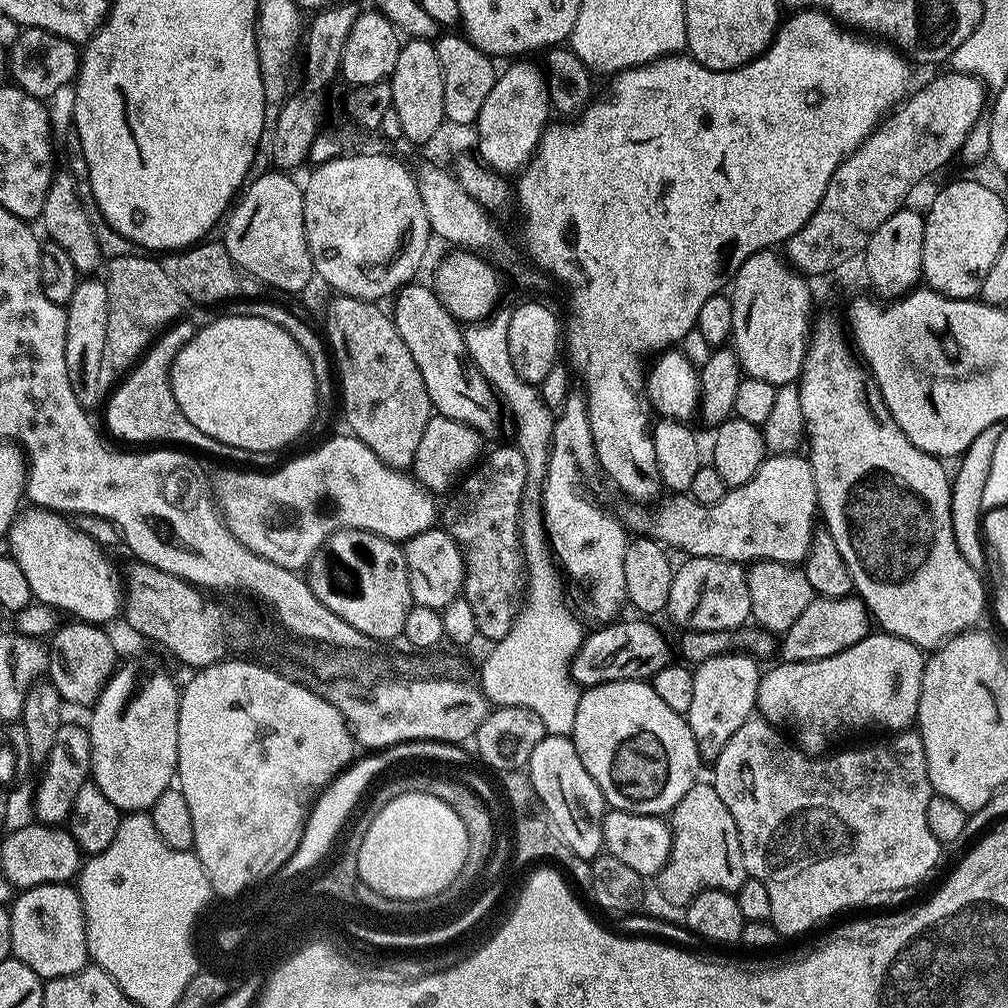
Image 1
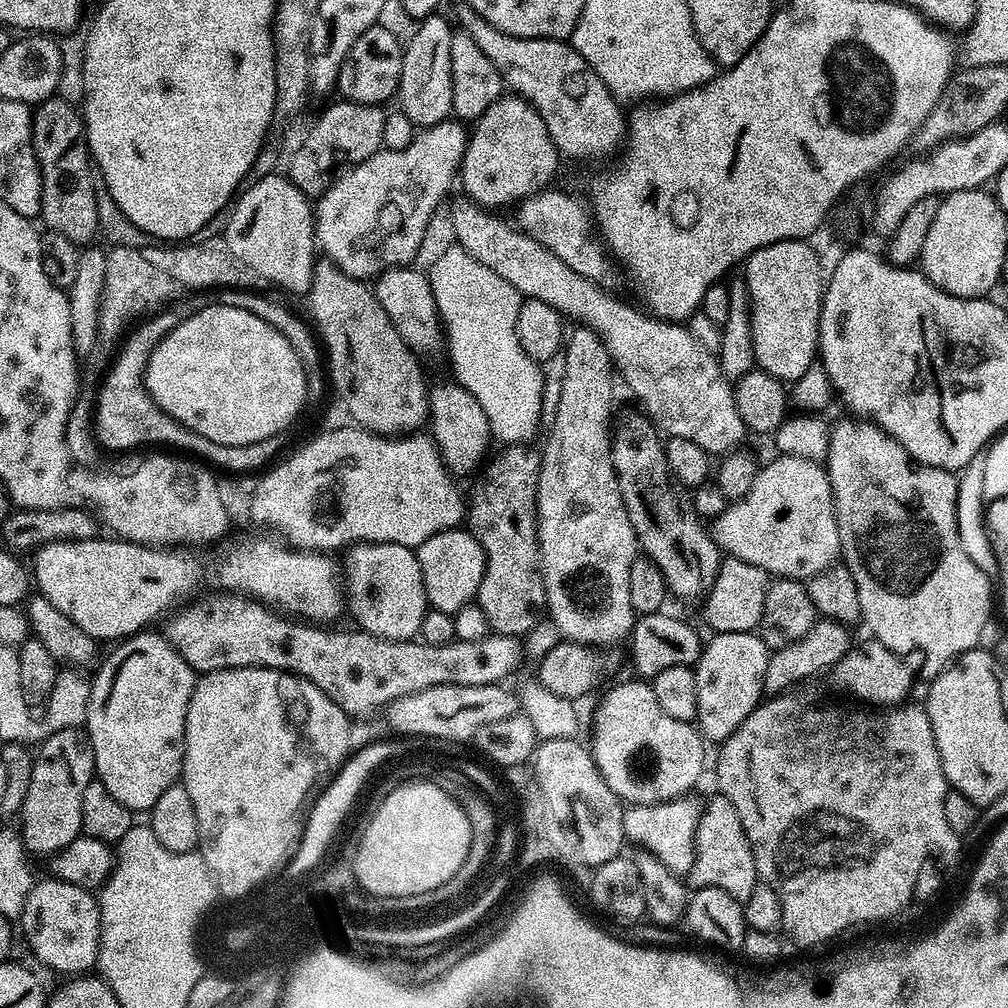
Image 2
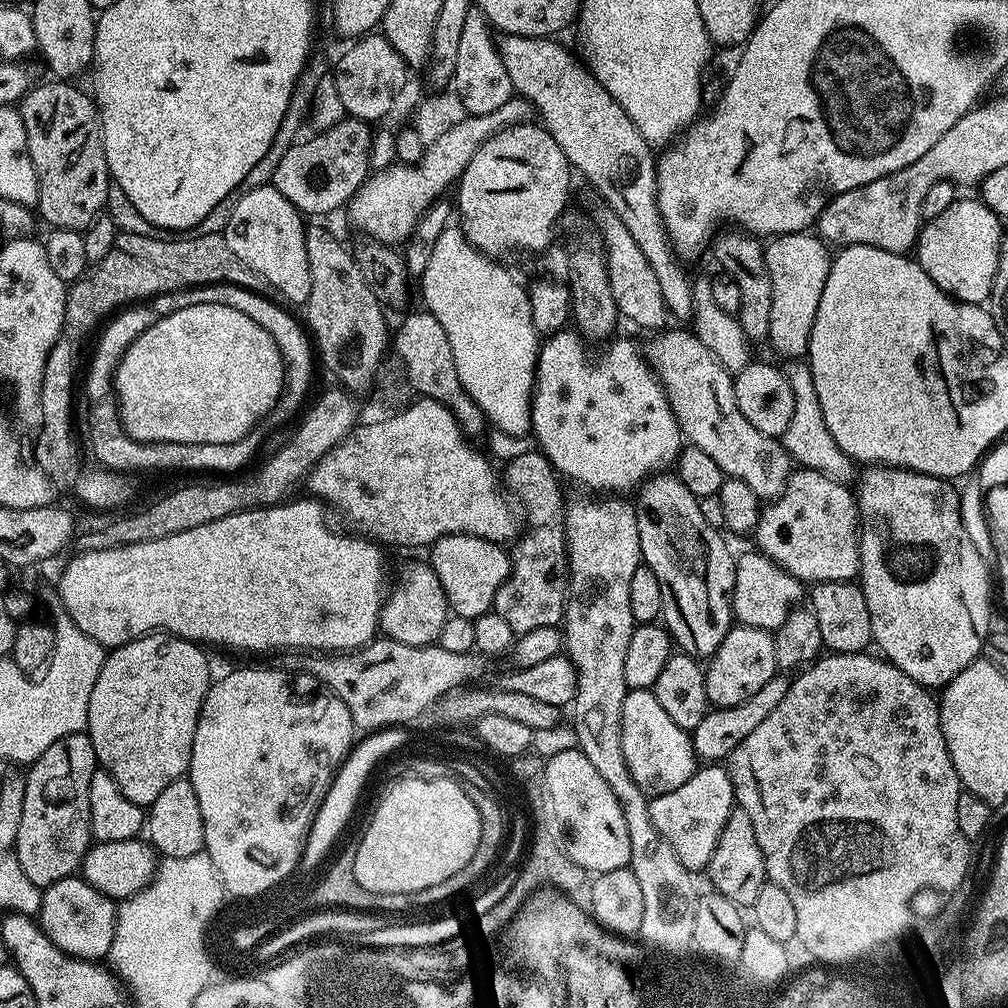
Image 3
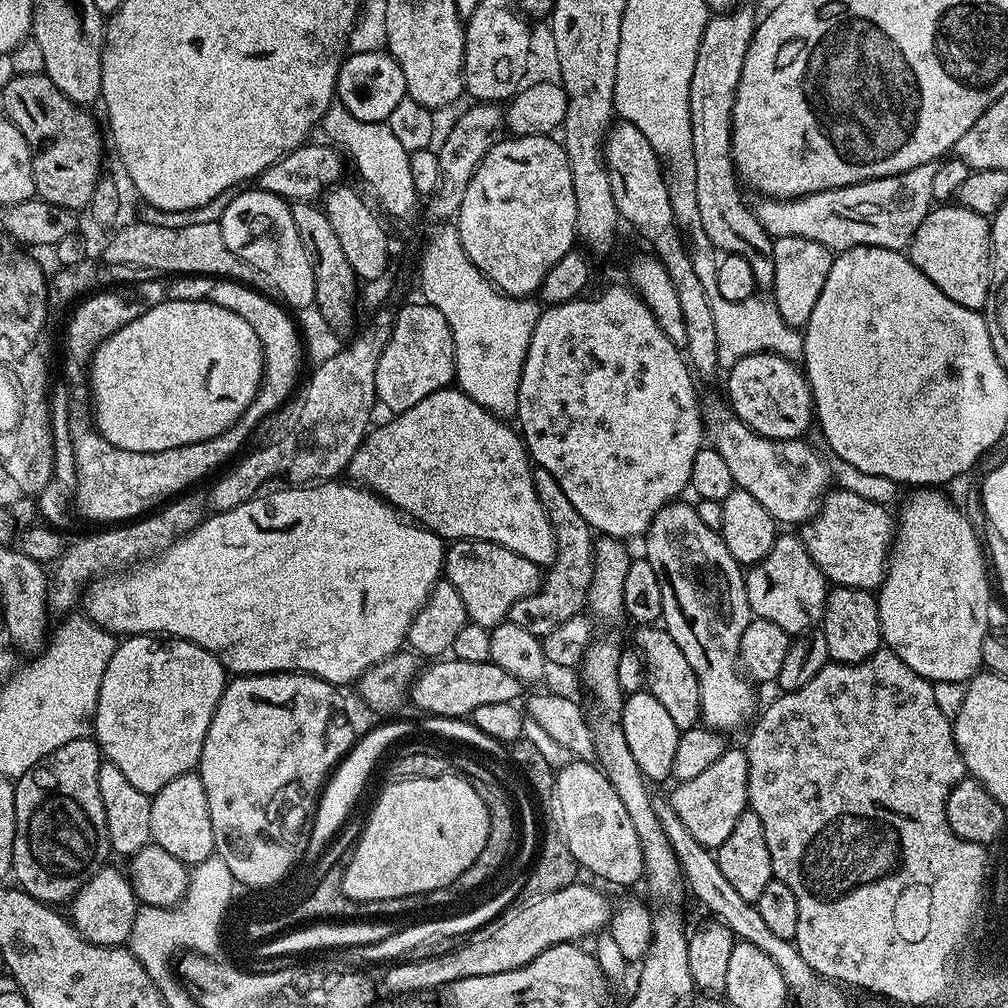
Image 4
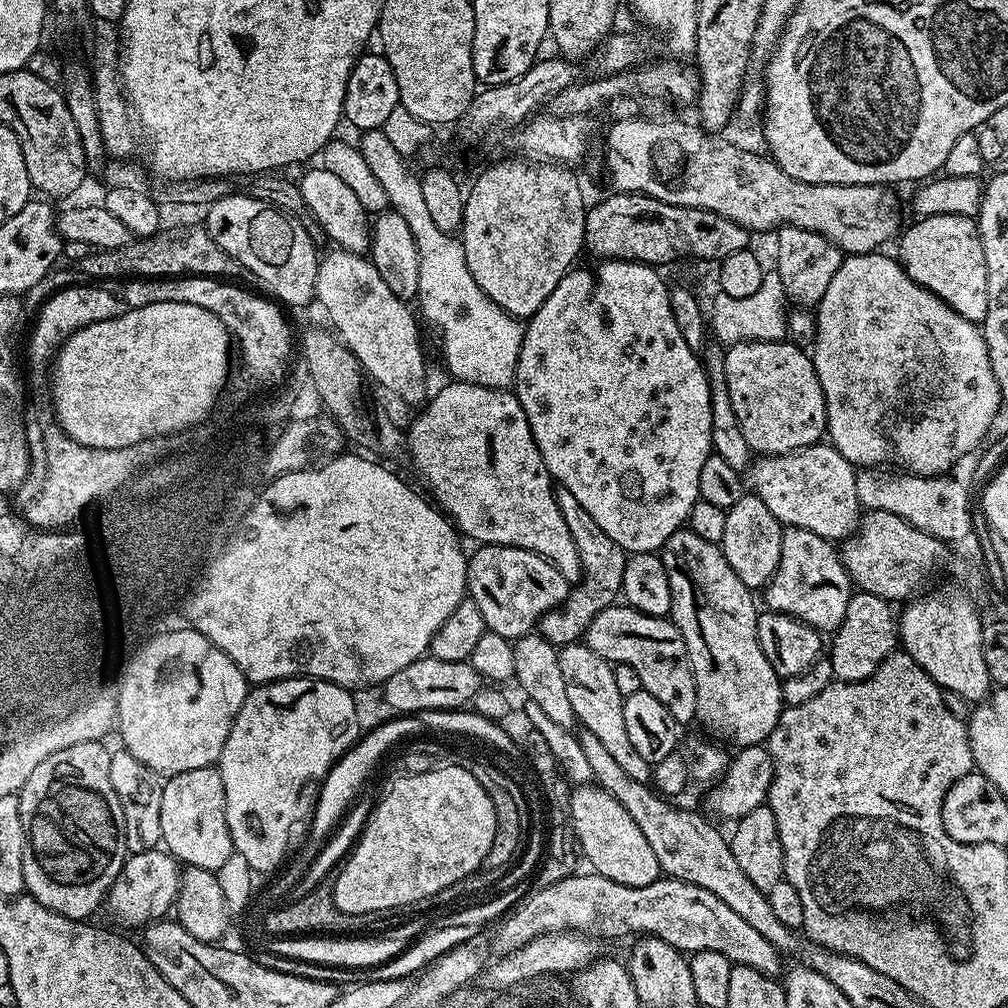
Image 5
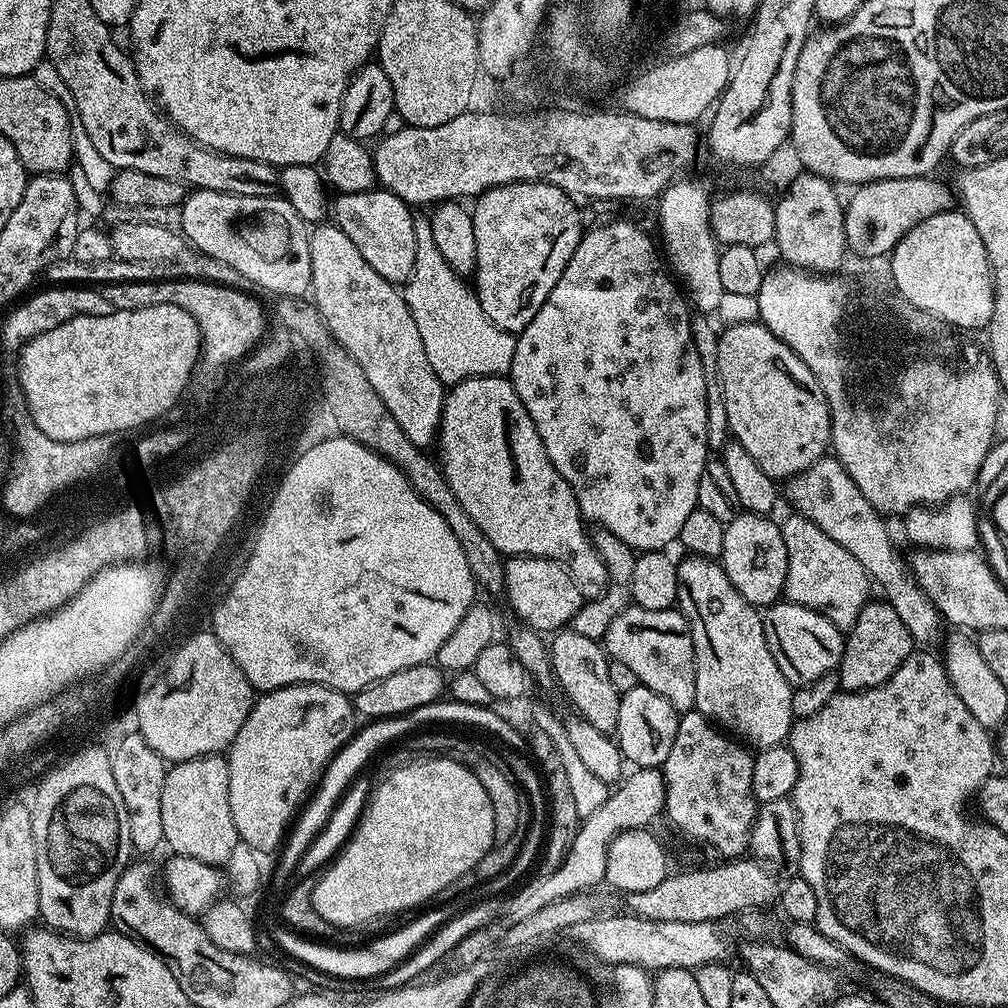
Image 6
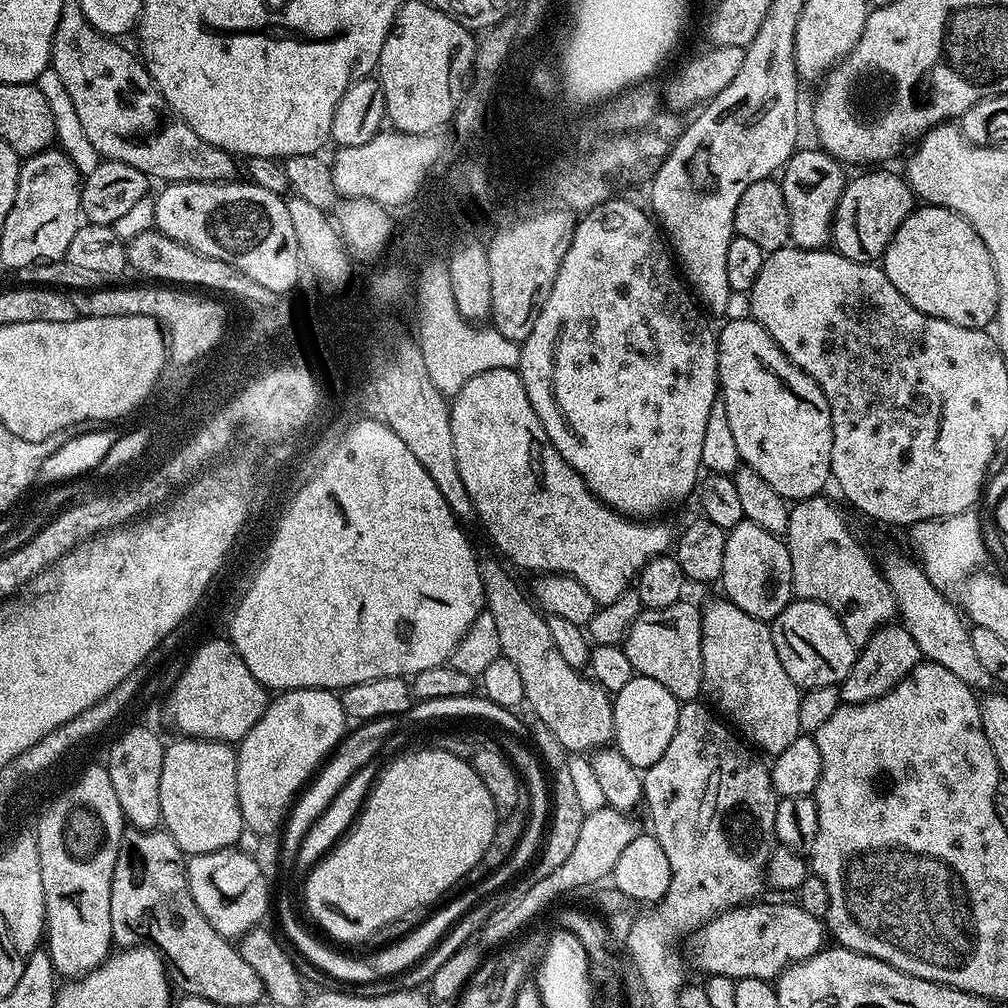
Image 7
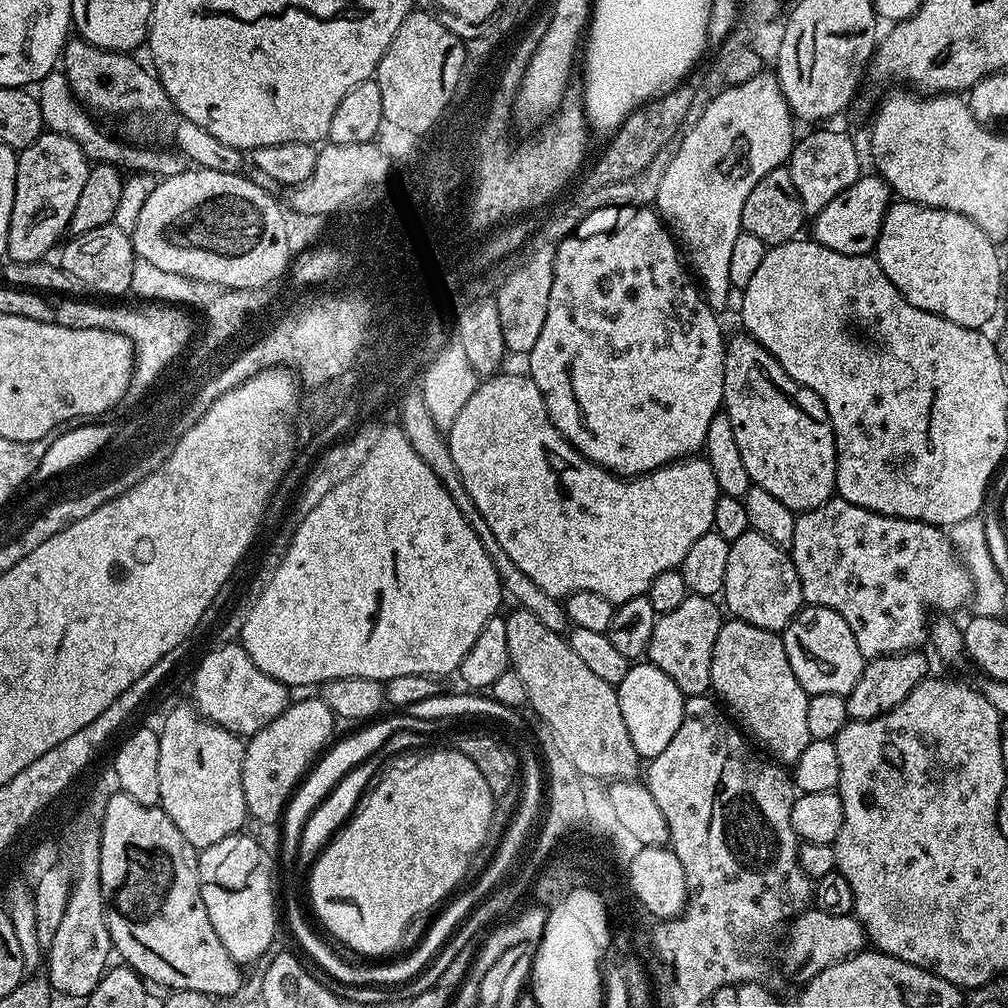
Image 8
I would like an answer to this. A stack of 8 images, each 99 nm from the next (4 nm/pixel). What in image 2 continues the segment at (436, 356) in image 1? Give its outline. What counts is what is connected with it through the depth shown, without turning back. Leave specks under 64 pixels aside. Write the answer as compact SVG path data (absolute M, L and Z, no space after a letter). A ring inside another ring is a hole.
M397 266L388 268L374 280L374 291L382 310L394 322L398 334L409 348L421 357L428 356L431 352L441 351L442 325L440 311L434 302L432 287L427 275L413 266Z

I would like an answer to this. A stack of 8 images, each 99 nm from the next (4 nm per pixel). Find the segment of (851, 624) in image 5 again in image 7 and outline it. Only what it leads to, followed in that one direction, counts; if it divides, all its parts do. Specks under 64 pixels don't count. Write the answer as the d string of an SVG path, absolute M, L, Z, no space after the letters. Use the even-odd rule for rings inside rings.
M899 622L885 624L857 651L852 673L838 686L840 699L846 704L865 704L874 698L882 698L882 694L894 690L902 678L909 676L921 660L918 642L910 638L904 625Z

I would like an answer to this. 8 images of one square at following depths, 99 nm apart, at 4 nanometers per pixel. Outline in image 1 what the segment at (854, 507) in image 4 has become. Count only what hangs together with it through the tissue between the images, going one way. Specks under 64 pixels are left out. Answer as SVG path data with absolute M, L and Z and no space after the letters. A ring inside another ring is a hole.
M800 454L769 455L762 466L758 466L750 482L737 488L729 488L728 493L713 504L700 504L688 494L672 494L667 498L669 500L659 501L661 504L656 514L648 513L647 507L635 502L629 503L629 508L622 512L622 519L633 533L651 536L672 550L681 548L685 557L705 556L737 562L769 560L800 566L808 557L818 528L818 494L814 486L812 465Z

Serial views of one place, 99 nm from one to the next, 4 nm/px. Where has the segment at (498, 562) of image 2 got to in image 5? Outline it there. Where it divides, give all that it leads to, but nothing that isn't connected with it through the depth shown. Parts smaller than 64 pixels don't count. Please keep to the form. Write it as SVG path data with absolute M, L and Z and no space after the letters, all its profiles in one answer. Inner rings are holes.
M562 487L556 488L556 501L558 510L566 518L566 526L570 526L570 534L574 538L574 546L578 546L578 558L580 559L580 578L578 583L569 591L568 596L554 610L550 610L540 620L538 634L546 642L556 645L557 649L564 648L568 644L575 644L583 637L584 632L602 614L602 610L613 607L621 595L622 570L626 553L624 549L582 510L578 498L570 494L570 490Z

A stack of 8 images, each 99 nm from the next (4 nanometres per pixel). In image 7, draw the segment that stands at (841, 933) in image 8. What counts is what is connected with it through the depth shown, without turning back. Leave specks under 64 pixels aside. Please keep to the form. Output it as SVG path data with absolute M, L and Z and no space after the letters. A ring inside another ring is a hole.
M796 902L760 903L739 904L737 908L720 912L687 937L686 956L691 967L693 964L708 976L729 976L735 981L758 978L772 982L792 964L810 958L825 947L826 924L821 917L806 914Z

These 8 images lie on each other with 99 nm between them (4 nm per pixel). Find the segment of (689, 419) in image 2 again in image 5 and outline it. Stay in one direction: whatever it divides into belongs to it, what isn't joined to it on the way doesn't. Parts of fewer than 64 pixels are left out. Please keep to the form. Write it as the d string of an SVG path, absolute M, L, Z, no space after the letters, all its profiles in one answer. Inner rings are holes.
M831 443L813 444L798 452L781 456L760 456L751 465L750 477L755 495L766 502L766 510L782 526L801 528L818 534L823 540L843 542L856 531L862 509L856 489L857 469Z

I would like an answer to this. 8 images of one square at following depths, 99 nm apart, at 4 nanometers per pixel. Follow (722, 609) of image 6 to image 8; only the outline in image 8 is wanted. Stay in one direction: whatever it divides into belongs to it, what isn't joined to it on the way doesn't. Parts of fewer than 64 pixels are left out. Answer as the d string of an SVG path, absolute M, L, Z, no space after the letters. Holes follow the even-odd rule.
M725 619L718 630L718 638L714 638L714 658L710 662L710 678L711 691L719 697L723 707L735 717L739 727L753 741L760 740L759 747L773 761L784 766L792 766L798 758L802 758L802 750L806 750L806 746L812 740L810 729L806 727L809 695L806 690L802 690L798 678L794 678L794 670L790 670L790 662L786 658L786 646L777 633L747 624L745 620Z

